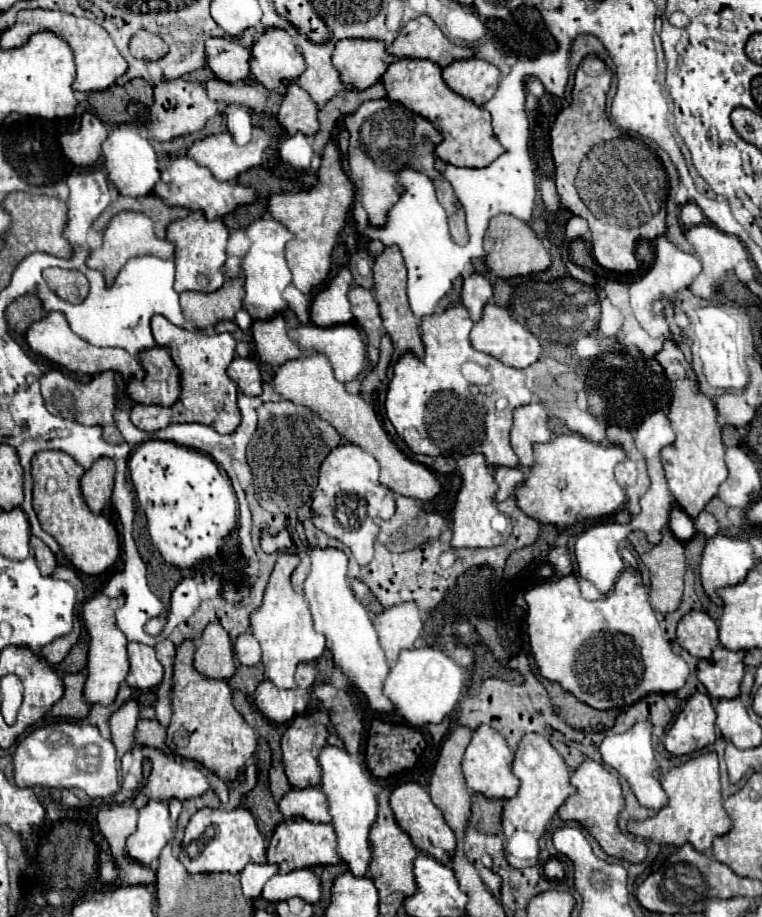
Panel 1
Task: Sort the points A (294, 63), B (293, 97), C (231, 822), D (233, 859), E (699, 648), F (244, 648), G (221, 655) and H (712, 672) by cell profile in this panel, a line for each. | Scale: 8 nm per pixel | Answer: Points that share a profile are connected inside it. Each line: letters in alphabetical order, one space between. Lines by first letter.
A
B
C D
E
F
G
H

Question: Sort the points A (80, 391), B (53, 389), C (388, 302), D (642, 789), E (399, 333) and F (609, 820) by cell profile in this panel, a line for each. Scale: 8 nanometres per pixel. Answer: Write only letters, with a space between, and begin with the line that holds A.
A B
C E
D
F

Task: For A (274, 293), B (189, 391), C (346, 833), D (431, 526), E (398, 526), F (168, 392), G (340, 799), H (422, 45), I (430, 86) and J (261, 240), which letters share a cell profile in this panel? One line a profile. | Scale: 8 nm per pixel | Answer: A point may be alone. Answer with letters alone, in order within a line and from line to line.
A J
B
C G
D E
F
H
I

